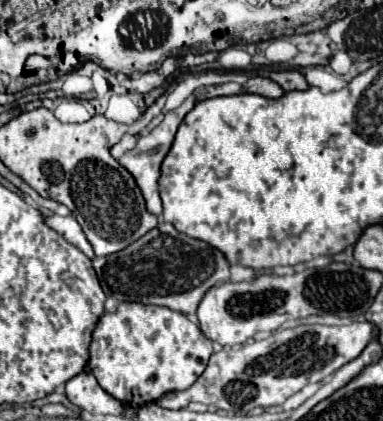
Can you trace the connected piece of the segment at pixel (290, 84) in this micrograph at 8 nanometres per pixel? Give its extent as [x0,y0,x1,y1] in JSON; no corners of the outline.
[258,69,310,91]

